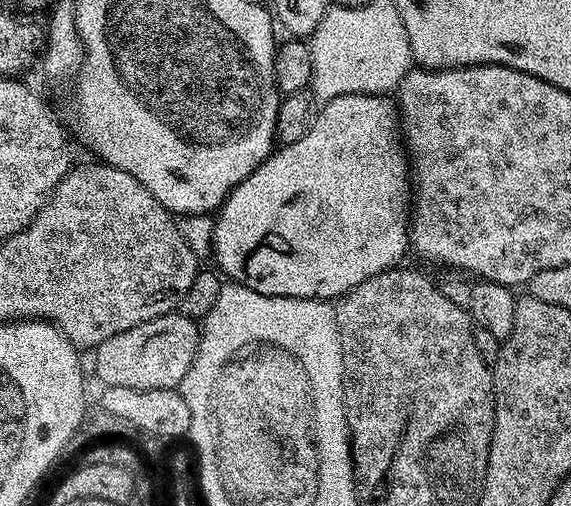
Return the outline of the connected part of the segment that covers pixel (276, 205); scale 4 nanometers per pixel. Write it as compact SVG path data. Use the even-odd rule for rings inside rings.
M346 94L345 96L339 96L338 98L327 101L327 103L325 103L323 107L317 111L314 126L310 130L310 134L306 134L306 138L298 138L298 142L283 145L283 147L279 150L273 151L272 155L269 156L263 164L260 164L257 168L255 168L255 170L253 170L237 188L232 189L232 193L224 199L223 204L221 204L218 209L218 215L215 217L215 228L213 230L212 238L214 261L216 260L217 264L215 264L215 267L219 269L219 271L223 273L229 281L238 283L243 286L243 288L254 290L263 296L284 296L290 299L317 299L320 301L331 301L333 298L343 296L344 293L349 292L354 286L358 286L362 282L366 282L366 278L374 278L380 272L387 272L389 268L397 267L397 265L403 261L400 259L403 258L404 251L409 251L410 248L410 161L406 155L406 145L402 139L402 125L398 115L397 105L393 103L393 101L391 104L388 99L389 97L384 94L378 96L367 96L366 94Z

